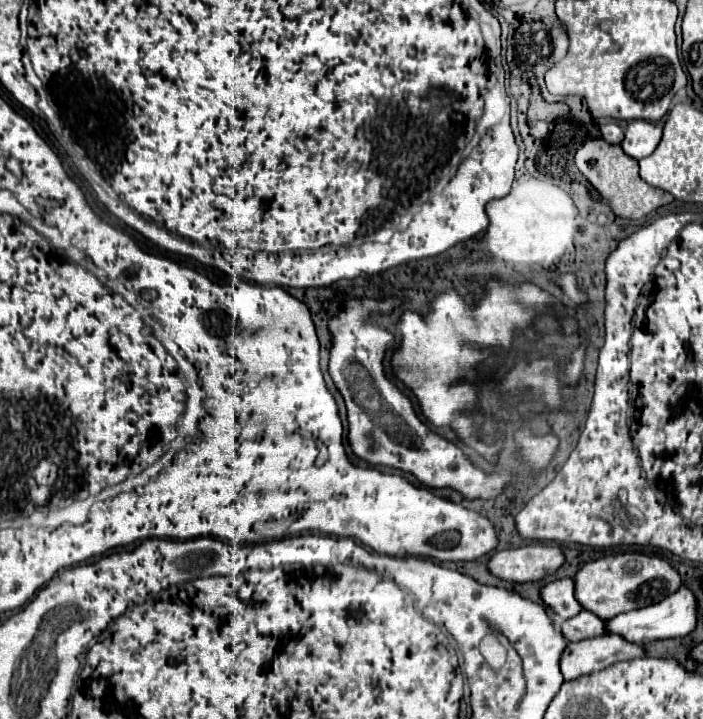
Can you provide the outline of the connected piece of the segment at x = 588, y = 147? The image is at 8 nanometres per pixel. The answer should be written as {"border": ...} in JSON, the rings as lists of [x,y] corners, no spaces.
{"border":[[[590,139],[576,151],[576,167],[600,191],[612,211],[624,219],[640,219],[674,199],[670,193],[642,181],[638,175],[638,161],[628,157],[620,145],[610,145],[602,139]]]}

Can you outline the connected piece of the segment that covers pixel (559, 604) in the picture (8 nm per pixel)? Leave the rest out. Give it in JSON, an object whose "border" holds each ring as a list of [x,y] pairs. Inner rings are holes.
{"border":[[[558,579],[544,585],[542,599],[562,621],[572,619],[582,611],[582,605],[574,595],[574,579]]]}

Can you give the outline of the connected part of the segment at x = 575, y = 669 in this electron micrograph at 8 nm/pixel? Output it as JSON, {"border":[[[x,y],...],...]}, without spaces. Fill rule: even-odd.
{"border":[[[610,633],[602,637],[568,643],[566,653],[560,661],[560,669],[564,679],[570,681],[586,673],[596,673],[598,669],[604,669],[614,661],[628,661],[642,655],[646,655],[644,645],[626,641],[624,637]]]}

